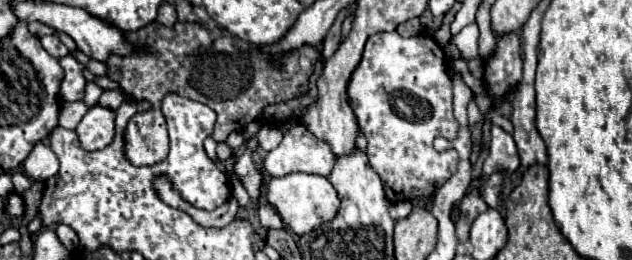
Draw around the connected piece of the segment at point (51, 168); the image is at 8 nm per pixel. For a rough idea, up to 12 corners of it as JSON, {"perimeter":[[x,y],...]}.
{"perimeter":[[46,143],[34,145],[22,167],[30,179],[48,181],[58,159]]}

